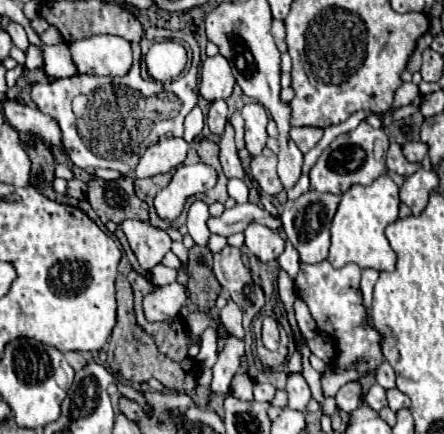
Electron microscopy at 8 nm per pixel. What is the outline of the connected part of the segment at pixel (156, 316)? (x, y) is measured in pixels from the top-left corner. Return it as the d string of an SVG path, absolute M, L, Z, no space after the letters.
M177 281L147 294L143 298L145 317L150 322L173 322L185 304L185 290Z

